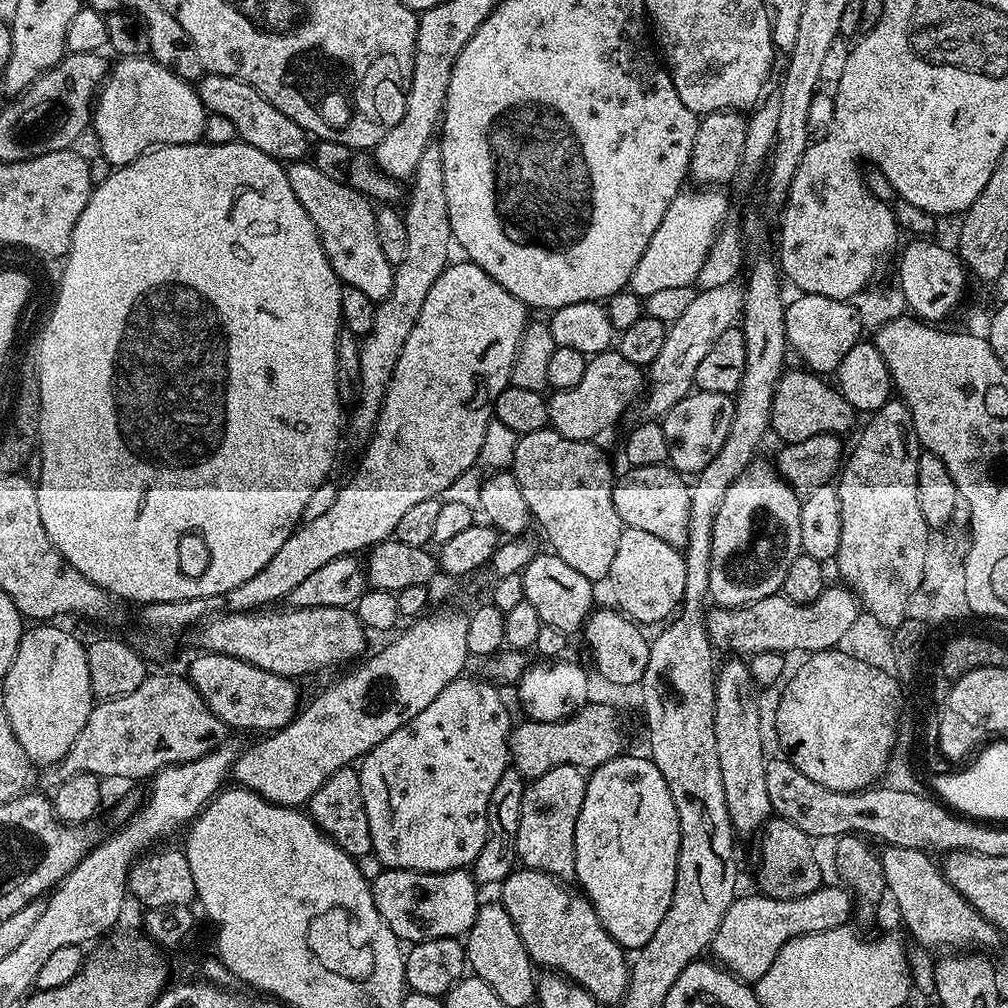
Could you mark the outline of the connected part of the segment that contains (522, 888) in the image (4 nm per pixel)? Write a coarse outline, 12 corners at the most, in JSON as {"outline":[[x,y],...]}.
{"outline":[[520,866],[499,885],[533,965],[601,1005],[629,957],[588,897]]}

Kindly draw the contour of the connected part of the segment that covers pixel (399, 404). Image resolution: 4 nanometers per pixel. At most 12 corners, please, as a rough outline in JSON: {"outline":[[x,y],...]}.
{"outline":[[449,263],[349,484],[222,597],[287,601],[477,467],[530,309]]}

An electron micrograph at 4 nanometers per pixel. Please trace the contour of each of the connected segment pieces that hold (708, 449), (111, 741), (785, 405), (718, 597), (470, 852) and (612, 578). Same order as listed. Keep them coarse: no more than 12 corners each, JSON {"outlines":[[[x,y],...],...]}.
{"outlines":[[[693,390],[662,418],[668,464],[706,470],[730,434],[735,399]],[[191,680],[93,703],[45,771],[147,781],[225,743]],[[803,367],[785,370],[771,431],[793,444],[845,434],[858,419],[839,388]],[[763,458],[728,487],[708,592],[743,608],[802,555],[801,503]],[[465,674],[359,761],[384,868],[454,872],[510,766]],[[625,527],[615,607],[663,625],[684,603],[684,553]]]}

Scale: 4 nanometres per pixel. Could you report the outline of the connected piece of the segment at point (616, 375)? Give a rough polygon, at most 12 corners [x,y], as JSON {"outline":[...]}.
{"outline":[[619,350],[588,360],[578,386],[547,397],[562,438],[597,439],[637,403],[641,365]]}

